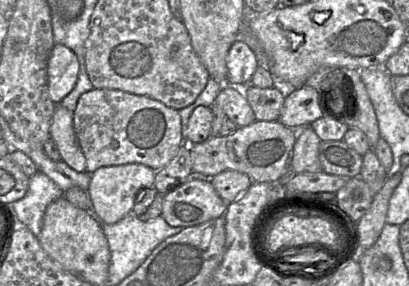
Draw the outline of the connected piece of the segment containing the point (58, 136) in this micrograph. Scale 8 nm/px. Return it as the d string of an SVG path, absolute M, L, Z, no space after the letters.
M60 104L56 105L52 117L50 137L56 143L63 162L77 172L87 172L86 159L73 126L73 112Z

